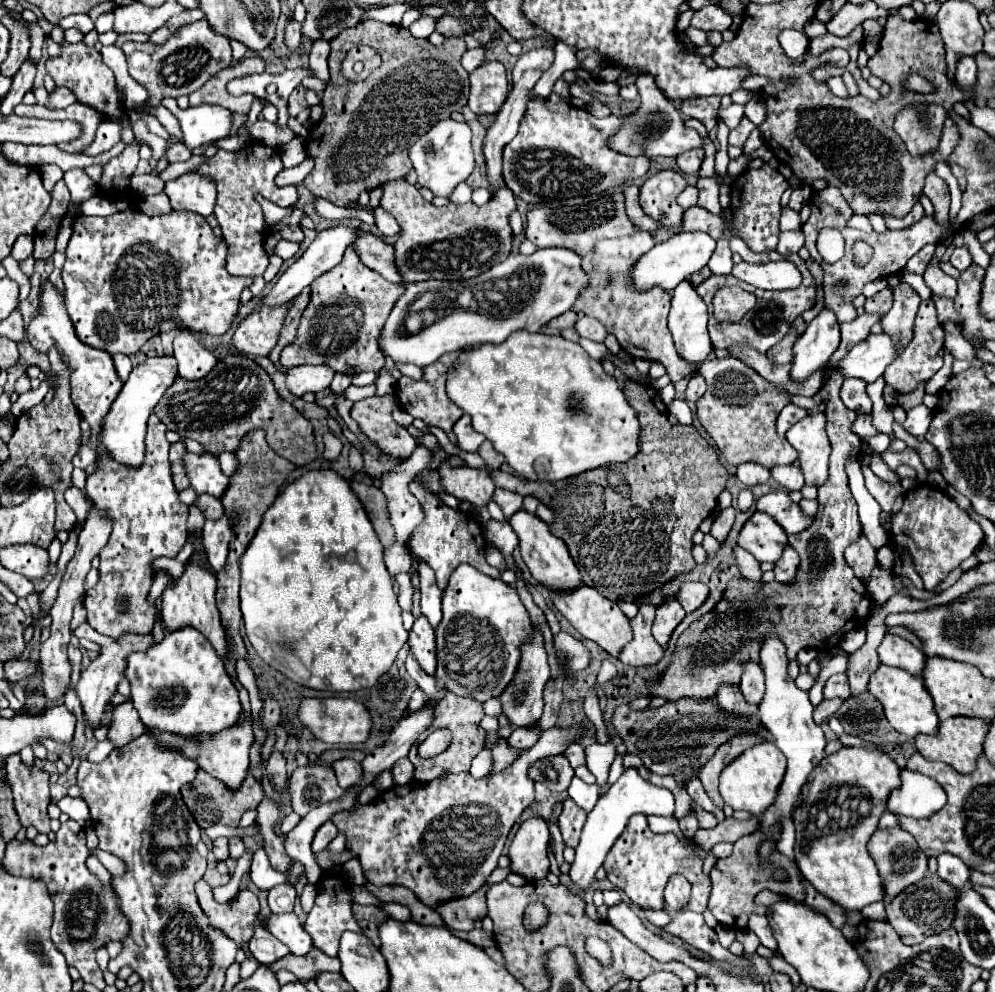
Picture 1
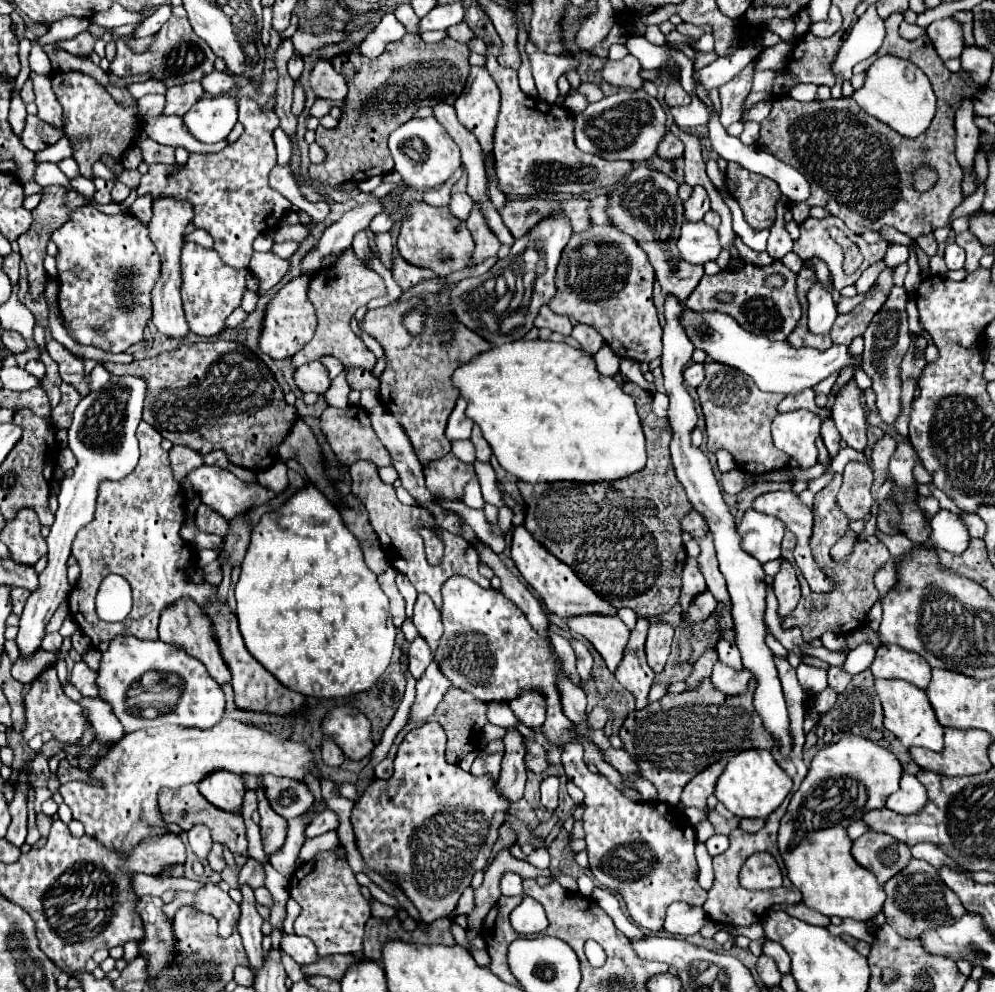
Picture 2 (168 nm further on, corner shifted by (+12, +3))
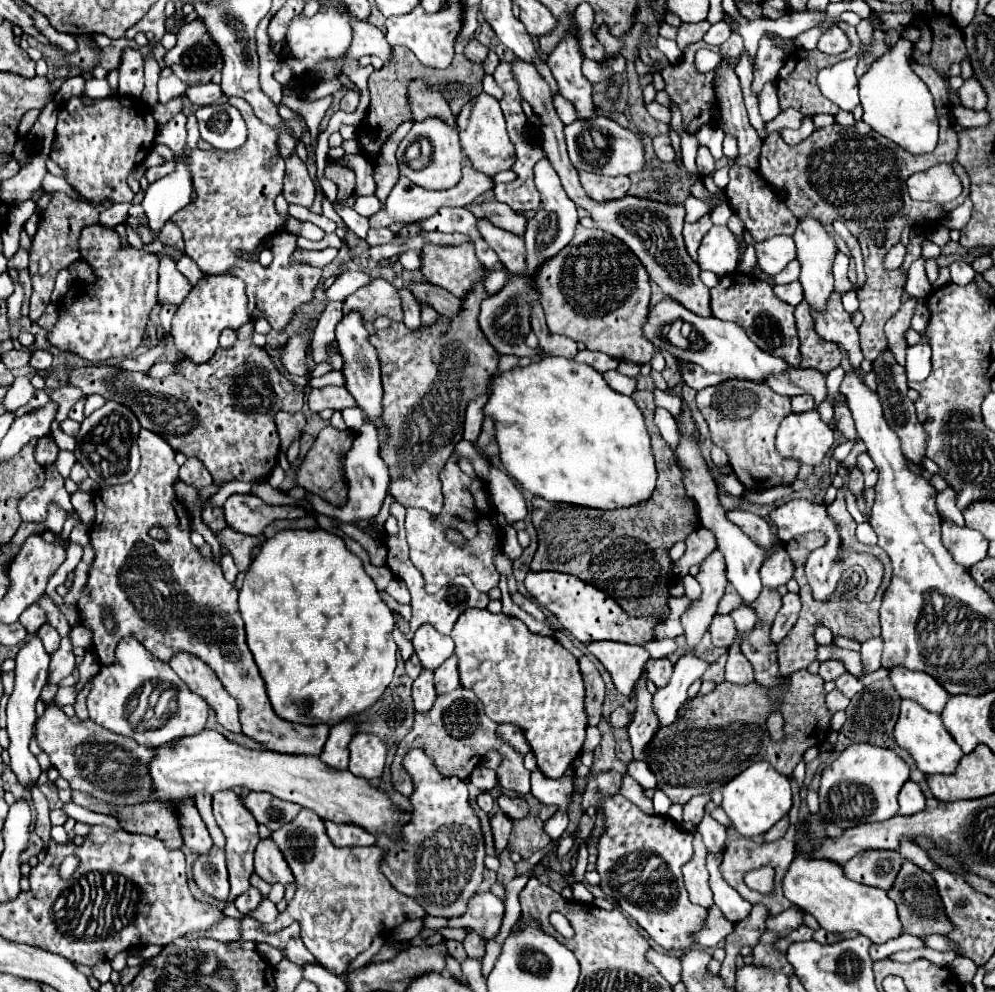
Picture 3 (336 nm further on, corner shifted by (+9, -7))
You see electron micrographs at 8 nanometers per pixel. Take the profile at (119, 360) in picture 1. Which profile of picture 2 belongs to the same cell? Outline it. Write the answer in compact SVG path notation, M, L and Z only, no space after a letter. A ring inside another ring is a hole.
M97 363L95 369L91 371L89 379L91 379L91 391L97 391L97 389L101 389L111 379L111 373L101 363Z

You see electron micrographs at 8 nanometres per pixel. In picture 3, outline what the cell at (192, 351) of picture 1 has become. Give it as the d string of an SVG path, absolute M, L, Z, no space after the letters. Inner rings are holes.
M170 257L160 259L160 281L158 281L158 299L162 303L180 305L184 297L190 293L192 285L188 279L176 269L176 261Z

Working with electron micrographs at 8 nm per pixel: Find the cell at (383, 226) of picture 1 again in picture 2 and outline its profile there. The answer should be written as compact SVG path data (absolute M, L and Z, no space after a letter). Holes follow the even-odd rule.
M375 233L375 247L379 251L379 257L381 261L385 263L385 267L391 267L391 251L393 251L393 243L391 243L391 237L389 233Z

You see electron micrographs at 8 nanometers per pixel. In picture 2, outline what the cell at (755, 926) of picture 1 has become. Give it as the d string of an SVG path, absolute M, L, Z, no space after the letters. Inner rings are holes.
M763 941L763 955L773 957L781 973L789 973L789 963L791 963L791 959L789 959L787 951L785 951L779 943L775 943L775 941Z

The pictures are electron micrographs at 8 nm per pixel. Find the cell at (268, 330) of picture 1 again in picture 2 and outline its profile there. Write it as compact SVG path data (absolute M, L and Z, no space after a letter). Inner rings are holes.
M301 275L291 279L289 283L285 283L267 303L265 307L265 315L263 315L263 325L261 325L261 333L259 333L259 349L273 357L273 359L283 359L283 357L291 357L295 355L303 345L309 343L309 339L315 333L315 309L307 299L307 287L309 287L309 277Z

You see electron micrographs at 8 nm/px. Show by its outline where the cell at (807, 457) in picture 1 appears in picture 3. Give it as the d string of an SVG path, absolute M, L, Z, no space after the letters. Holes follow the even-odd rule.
M810 409L810 411L804 411L804 413L792 413L788 415L782 423L780 423L780 429L778 429L778 435L776 435L776 447L778 451L784 455L784 457L792 457L792 459L798 459L800 463L804 465L820 465L824 455L830 451L834 443L834 433L832 429L820 419L820 413L818 409Z

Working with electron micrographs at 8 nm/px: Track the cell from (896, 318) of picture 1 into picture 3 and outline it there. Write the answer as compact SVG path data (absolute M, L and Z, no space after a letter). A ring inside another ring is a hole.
M890 351L882 353L878 361L872 363L874 371L876 371L876 379L878 379L878 395L880 395L880 401L882 401L882 407L884 407L884 417L890 425L890 429L900 437L902 441L902 449L904 449L904 455L906 459L910 459L914 465L920 465L922 467L922 461L926 457L926 431L922 427L922 423L918 421L916 417L916 411L914 411L914 401L908 399L906 391L908 391L908 385L906 385L906 371L902 365L898 365L892 357Z

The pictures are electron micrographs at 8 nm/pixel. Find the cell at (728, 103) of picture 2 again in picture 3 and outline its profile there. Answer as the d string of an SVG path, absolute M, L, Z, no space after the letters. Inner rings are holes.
M768 35L762 37L758 55L756 55L756 73L754 73L754 83L752 83L754 93L760 93L766 81L772 81L778 77L778 71L784 65L784 61L786 61L786 53L774 41L774 37L768 37Z

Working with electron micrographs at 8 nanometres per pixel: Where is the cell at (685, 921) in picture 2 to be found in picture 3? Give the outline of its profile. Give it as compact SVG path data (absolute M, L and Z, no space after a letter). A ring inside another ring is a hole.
M714 905L708 911L708 919L706 919L706 927L702 931L698 931L696 935L696 943L702 947L716 947L718 941L722 941L728 933L732 933L732 923L722 915L722 911Z

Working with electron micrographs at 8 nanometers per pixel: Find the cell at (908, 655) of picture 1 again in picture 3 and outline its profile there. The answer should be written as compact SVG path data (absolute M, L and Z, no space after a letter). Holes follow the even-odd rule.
M894 667L890 671L890 681L902 699L916 701L932 713L942 713L944 705L950 699L946 689L942 689L942 685L938 685L938 681L934 681L934 677L928 673L914 673L910 669Z

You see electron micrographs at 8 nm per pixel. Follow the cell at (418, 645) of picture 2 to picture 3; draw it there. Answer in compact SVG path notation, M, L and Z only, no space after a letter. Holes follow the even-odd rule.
M430 671L420 673L420 677L412 685L412 699L414 699L414 709L418 713L428 713L434 707L434 701L436 701L434 673Z

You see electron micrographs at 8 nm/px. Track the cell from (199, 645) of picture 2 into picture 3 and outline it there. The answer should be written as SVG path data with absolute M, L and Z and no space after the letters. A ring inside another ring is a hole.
M178 653L172 657L170 667L174 673L188 685L188 689L200 695L210 709L214 709L218 723L230 733L242 733L238 721L238 705L236 701L222 689L222 683L214 677L208 665L202 665L198 657L190 657L188 653Z

